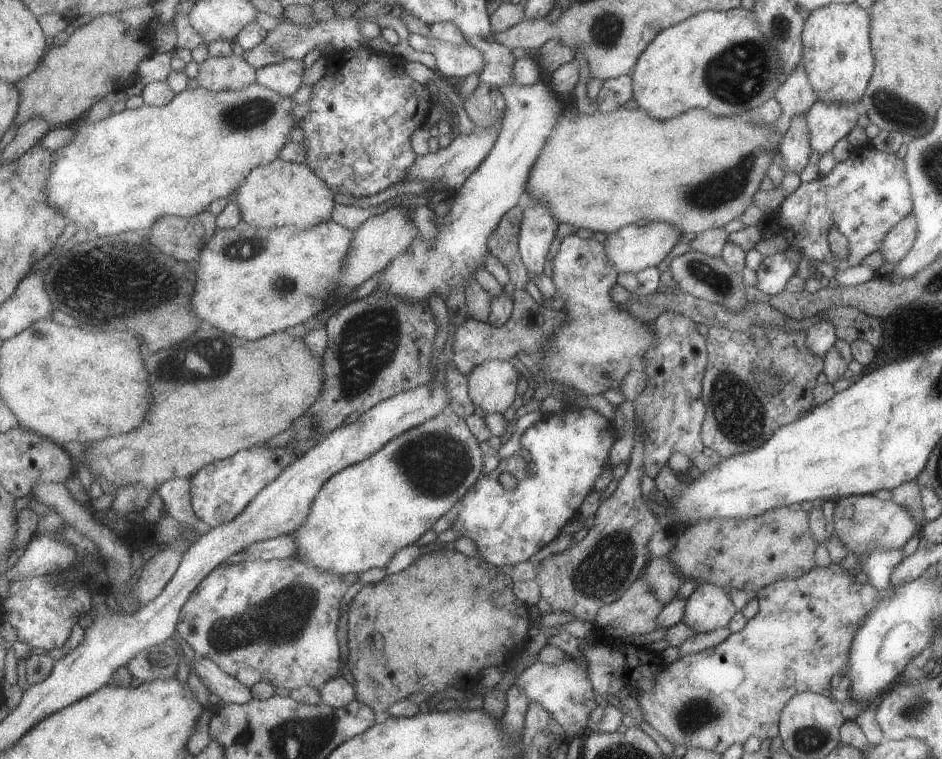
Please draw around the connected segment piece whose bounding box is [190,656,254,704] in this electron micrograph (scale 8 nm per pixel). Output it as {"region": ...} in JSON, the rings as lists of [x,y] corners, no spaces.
{"region":[[[196,656],[190,665],[209,689],[226,704],[247,704],[254,700],[252,688],[238,678],[231,676],[220,664],[207,657]]]}

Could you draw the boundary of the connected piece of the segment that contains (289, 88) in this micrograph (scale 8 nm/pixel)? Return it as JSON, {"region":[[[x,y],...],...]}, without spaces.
{"region":[[[290,60],[259,70],[259,83],[284,97],[292,97],[303,87],[306,64]]]}

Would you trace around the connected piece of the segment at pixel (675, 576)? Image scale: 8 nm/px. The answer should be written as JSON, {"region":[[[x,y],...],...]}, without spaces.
{"region":[[[667,556],[650,558],[642,576],[662,605],[668,605],[682,585],[676,566]]]}

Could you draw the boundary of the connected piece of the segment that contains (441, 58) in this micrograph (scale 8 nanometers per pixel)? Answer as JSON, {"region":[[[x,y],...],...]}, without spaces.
{"region":[[[410,34],[410,45],[416,51],[435,55],[439,71],[446,77],[466,78],[470,74],[482,74],[487,68],[485,55],[471,43],[456,45],[439,40],[436,36]]]}

